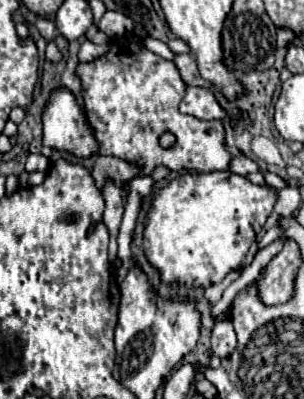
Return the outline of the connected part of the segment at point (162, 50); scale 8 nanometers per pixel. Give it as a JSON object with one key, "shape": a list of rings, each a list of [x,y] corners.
{"shape":[[[152,37],[144,39],[144,47],[146,47],[146,49],[150,49],[152,53],[156,53],[156,55],[164,57],[164,59],[174,57],[174,53],[168,49],[168,45],[166,45],[166,43],[162,43],[162,41],[158,41],[158,39],[152,39]]]}

